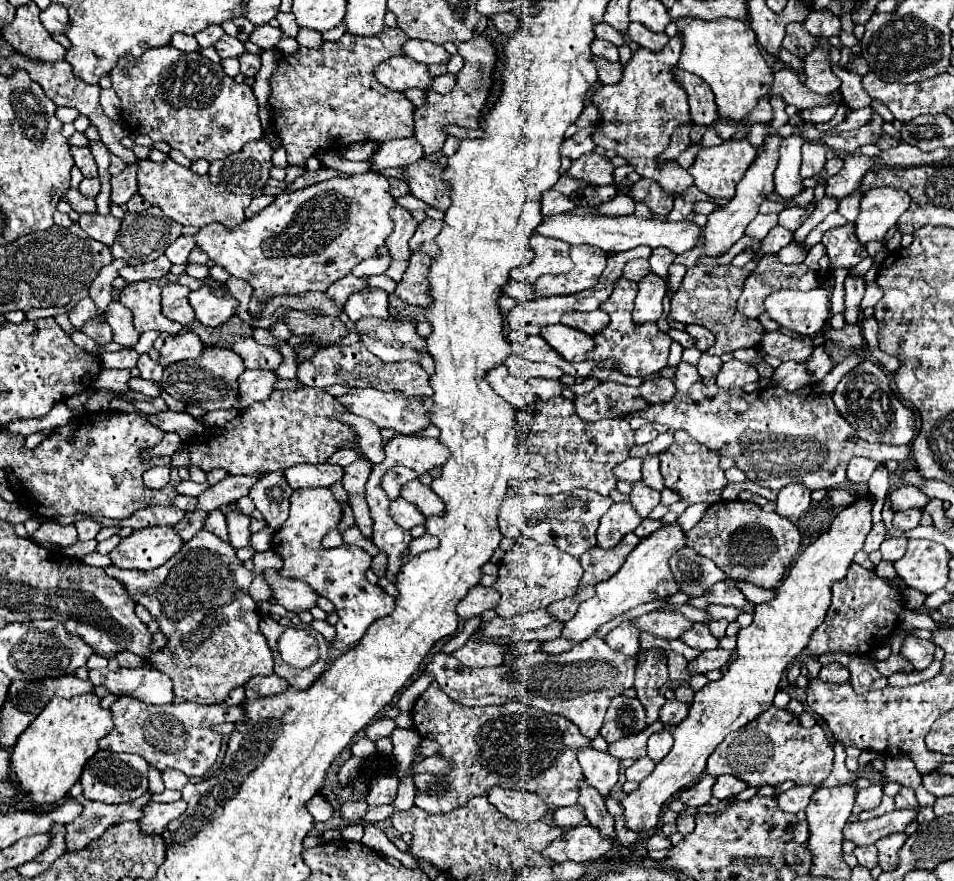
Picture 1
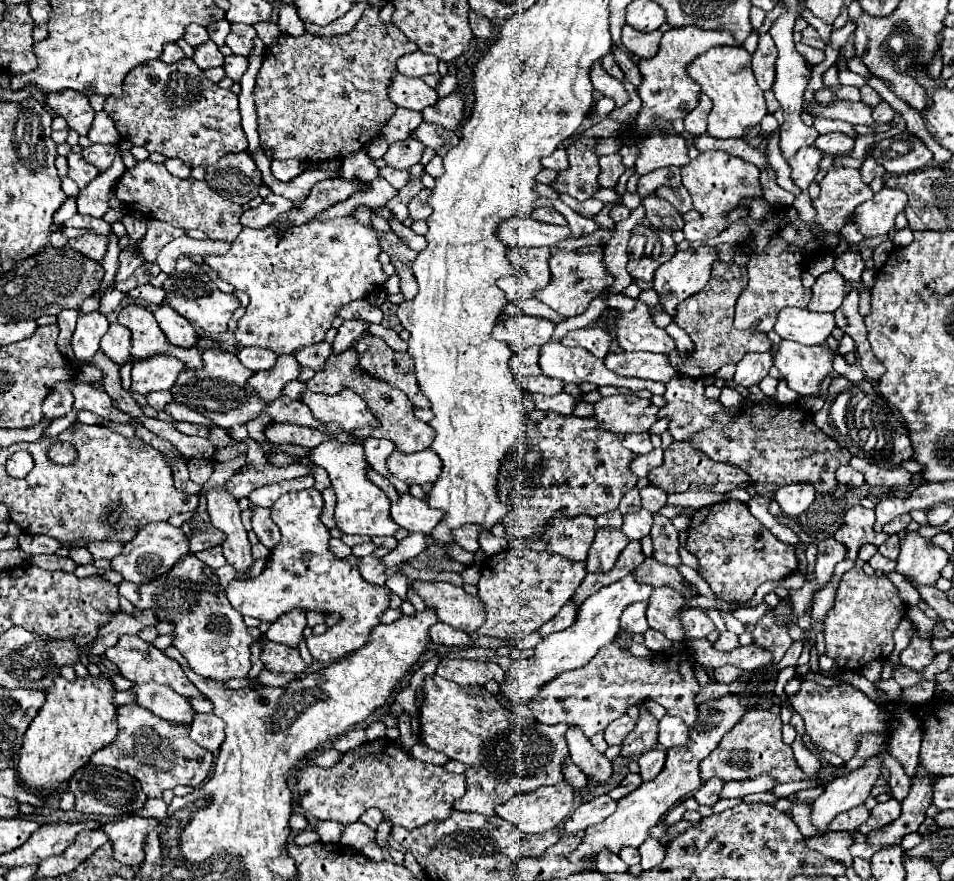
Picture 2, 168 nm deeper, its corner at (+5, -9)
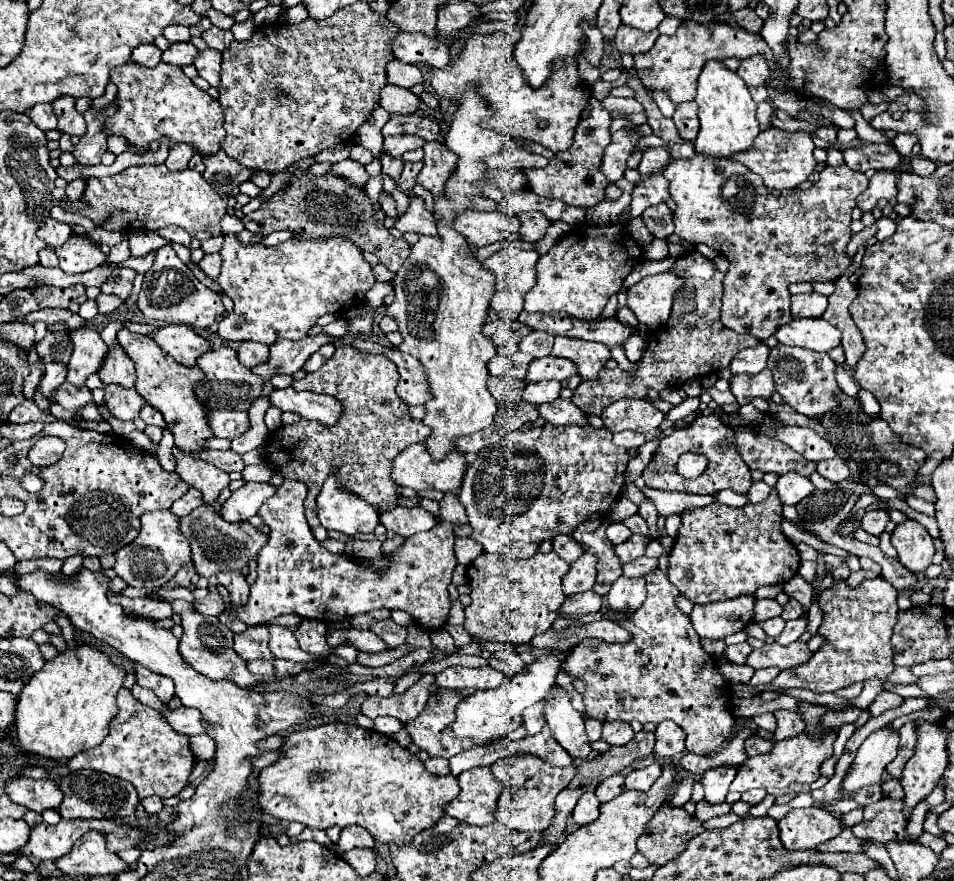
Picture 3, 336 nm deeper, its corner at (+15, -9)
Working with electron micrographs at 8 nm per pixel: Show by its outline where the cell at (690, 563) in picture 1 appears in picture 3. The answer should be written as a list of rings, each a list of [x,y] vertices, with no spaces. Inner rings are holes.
[[[634,514],[634,516],[630,516],[630,518],[626,518],[624,520],[624,524],[634,532],[634,534],[640,534],[640,536],[650,536],[650,526],[648,526],[648,522],[644,520],[644,518],[640,518],[638,514]]]

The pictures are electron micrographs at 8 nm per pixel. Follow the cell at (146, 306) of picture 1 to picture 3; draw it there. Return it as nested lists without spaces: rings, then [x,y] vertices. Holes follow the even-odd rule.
[[[126,328],[118,332],[118,342],[128,352],[128,356],[136,364],[136,388],[146,398],[148,404],[152,404],[156,410],[164,414],[164,420],[168,428],[174,432],[176,446],[184,450],[204,450],[204,440],[210,438],[210,428],[206,422],[206,410],[194,396],[194,384],[196,380],[204,378],[204,372],[200,372],[198,366],[182,366],[176,364],[168,354],[160,352],[156,342],[144,334],[134,334]]]

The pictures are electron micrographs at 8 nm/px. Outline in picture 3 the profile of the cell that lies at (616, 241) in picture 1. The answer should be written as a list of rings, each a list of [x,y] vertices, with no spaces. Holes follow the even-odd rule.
[[[464,212],[458,216],[456,230],[474,246],[488,246],[502,240],[520,240],[520,220],[504,212]]]

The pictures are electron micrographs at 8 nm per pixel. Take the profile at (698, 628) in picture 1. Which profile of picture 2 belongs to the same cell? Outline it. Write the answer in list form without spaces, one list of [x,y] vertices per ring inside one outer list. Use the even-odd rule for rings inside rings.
[[[724,632],[724,634],[720,634],[718,642],[714,644],[714,648],[720,650],[720,652],[730,652],[730,650],[734,650],[734,648],[738,648],[738,646],[740,646],[738,634],[734,634],[734,632]]]

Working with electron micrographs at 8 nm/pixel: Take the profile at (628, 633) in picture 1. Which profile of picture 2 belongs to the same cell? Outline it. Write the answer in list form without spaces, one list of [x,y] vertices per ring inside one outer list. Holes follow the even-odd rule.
[[[638,602],[638,604],[630,604],[630,608],[626,608],[626,612],[622,612],[620,626],[622,626],[624,634],[620,634],[620,638],[624,642],[630,642],[628,632],[630,634],[644,634],[648,630],[646,608],[648,608],[648,602]]]

